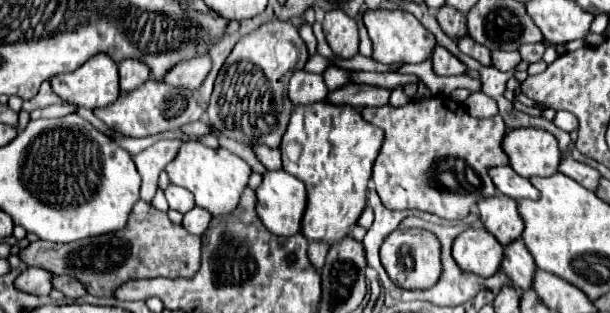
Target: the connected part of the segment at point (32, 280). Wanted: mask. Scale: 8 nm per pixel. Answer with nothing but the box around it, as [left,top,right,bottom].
[16,266,52,296]

